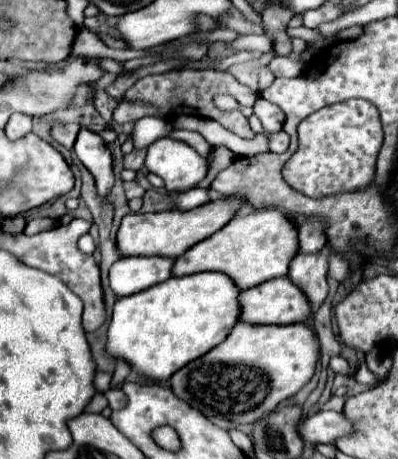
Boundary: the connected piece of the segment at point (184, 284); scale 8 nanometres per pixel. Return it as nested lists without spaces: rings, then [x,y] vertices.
[[[219,271],[171,277],[139,295],[121,297],[113,307],[107,331],[107,353],[125,359],[145,379],[169,379],[189,361],[219,345],[239,321],[239,287]]]

